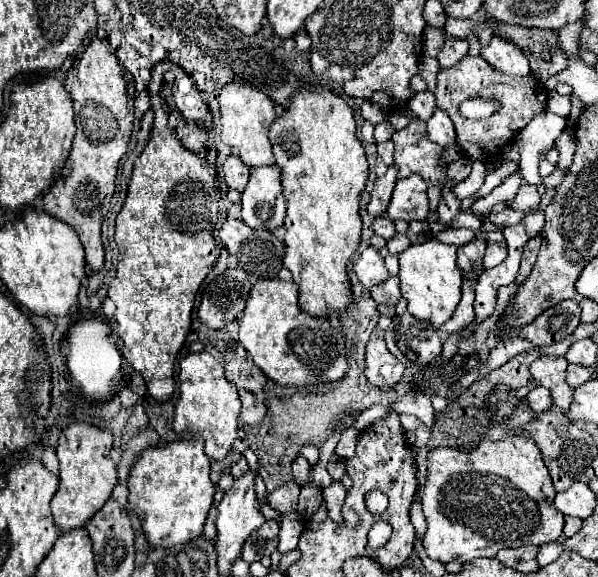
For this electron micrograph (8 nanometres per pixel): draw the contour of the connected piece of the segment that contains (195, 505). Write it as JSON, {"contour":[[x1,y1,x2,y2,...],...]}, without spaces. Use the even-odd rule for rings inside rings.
{"contour":[[203,439,175,441,165,447,151,447,135,461,127,487,129,509,141,517,151,547,169,549,189,543,203,533,209,509,213,507,215,485,209,479,211,459,203,451]]}

